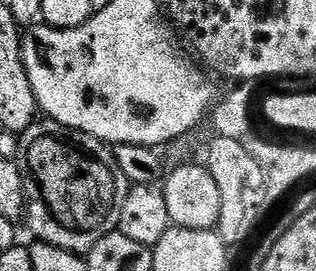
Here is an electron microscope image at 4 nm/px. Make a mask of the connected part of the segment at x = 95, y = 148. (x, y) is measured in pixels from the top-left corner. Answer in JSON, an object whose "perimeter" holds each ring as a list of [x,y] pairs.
{"perimeter":[[[47,118],[30,125],[19,140],[24,147],[22,164],[30,177],[24,189],[26,221],[28,220],[28,228],[36,235],[35,239],[39,243],[67,252],[86,254],[94,246],[94,242],[102,242],[106,234],[119,229],[122,202],[126,202],[130,185],[126,174],[122,174],[118,166],[115,151],[109,145],[90,134],[67,128]]]}

